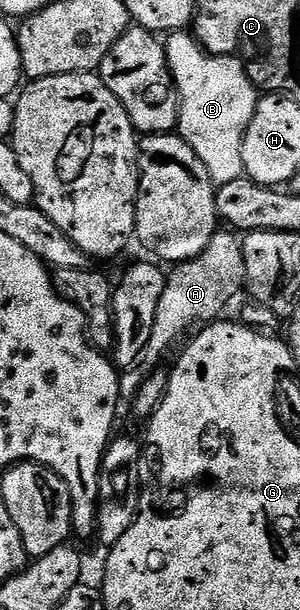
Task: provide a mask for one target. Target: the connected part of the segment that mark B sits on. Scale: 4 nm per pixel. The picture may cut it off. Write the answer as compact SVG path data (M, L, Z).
M187 32L166 35L165 45L167 64L179 91L179 137L201 156L201 164L209 168L216 187L244 177L242 141L261 99L260 91L247 75L246 65L238 58L208 54Z

